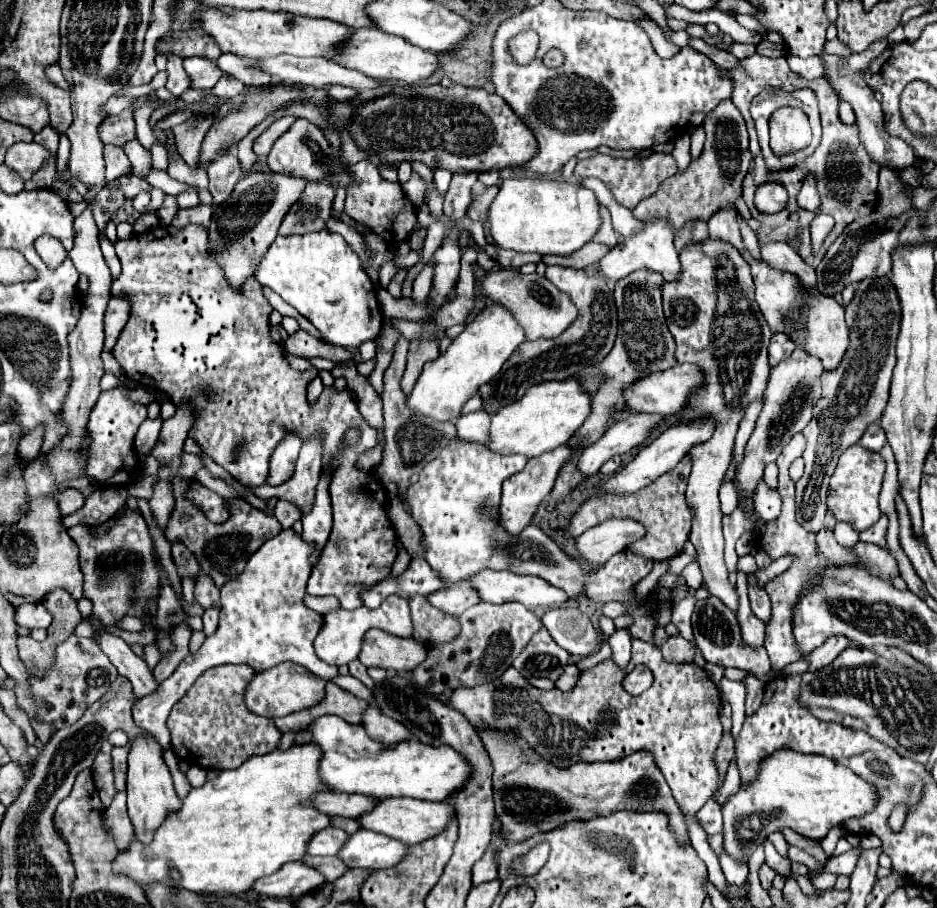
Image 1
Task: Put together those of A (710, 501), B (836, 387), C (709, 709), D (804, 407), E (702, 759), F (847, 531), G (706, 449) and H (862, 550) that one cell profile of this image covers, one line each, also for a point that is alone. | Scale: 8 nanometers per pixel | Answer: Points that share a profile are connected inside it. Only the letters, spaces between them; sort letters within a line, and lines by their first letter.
A G
B
C E
D
F
H

